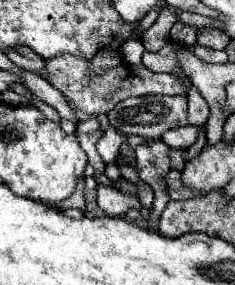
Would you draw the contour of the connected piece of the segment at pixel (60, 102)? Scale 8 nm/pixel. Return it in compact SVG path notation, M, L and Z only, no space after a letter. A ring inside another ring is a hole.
M20 72L20 74L22 74L22 78L24 78L24 86L26 86L28 90L32 90L40 100L44 100L46 104L54 106L54 108L58 110L58 114L60 114L62 120L70 120L70 122L78 124L78 118L76 118L74 110L68 106L66 98L62 96L60 90L56 90L52 84L48 84L42 76L36 76L36 74L32 74L32 72Z

